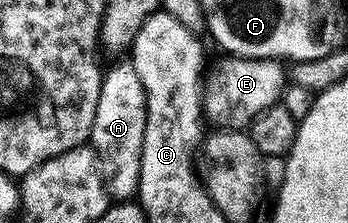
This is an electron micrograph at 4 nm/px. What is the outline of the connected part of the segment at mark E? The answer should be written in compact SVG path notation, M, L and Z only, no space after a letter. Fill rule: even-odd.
M222 57L213 78L213 99L206 101L204 113L217 121L221 128L245 128L255 116L268 106L276 106L281 100L281 91L287 85L287 70L276 58L238 58Z

